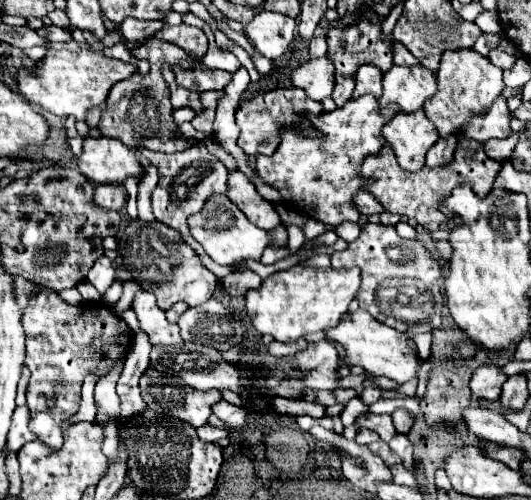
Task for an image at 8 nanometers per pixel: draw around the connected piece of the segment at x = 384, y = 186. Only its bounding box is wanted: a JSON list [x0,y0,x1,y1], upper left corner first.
[359,136,501,230]

